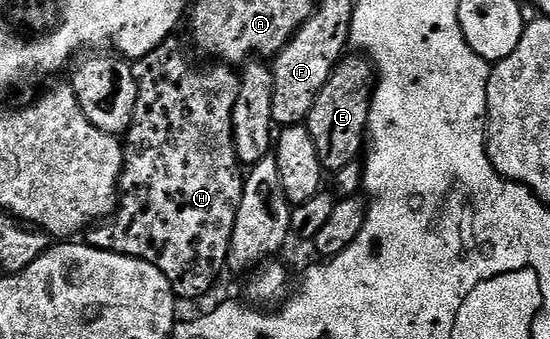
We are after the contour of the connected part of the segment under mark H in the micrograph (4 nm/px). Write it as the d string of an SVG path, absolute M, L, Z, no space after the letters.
M172 37L163 42L157 49L153 49L145 57L141 57L134 64L133 70L135 80L139 82L137 93L137 105L135 106L135 117L131 122L123 144L123 172L119 178L119 206L115 208L114 215L109 221L100 222L92 226L86 232L85 241L91 247L102 251L115 251L119 255L131 255L141 261L149 261L161 273L165 273L165 281L173 289L176 300L199 299L207 295L215 287L219 274L227 267L227 254L231 248L233 237L233 225L237 221L237 209L241 205L241 193L243 192L243 180L245 178L244 168L239 162L235 146L233 145L233 105L237 105L237 93L239 92L240 76L235 75L230 66L207 65L211 67L194 67L185 56L179 52L178 38Z

